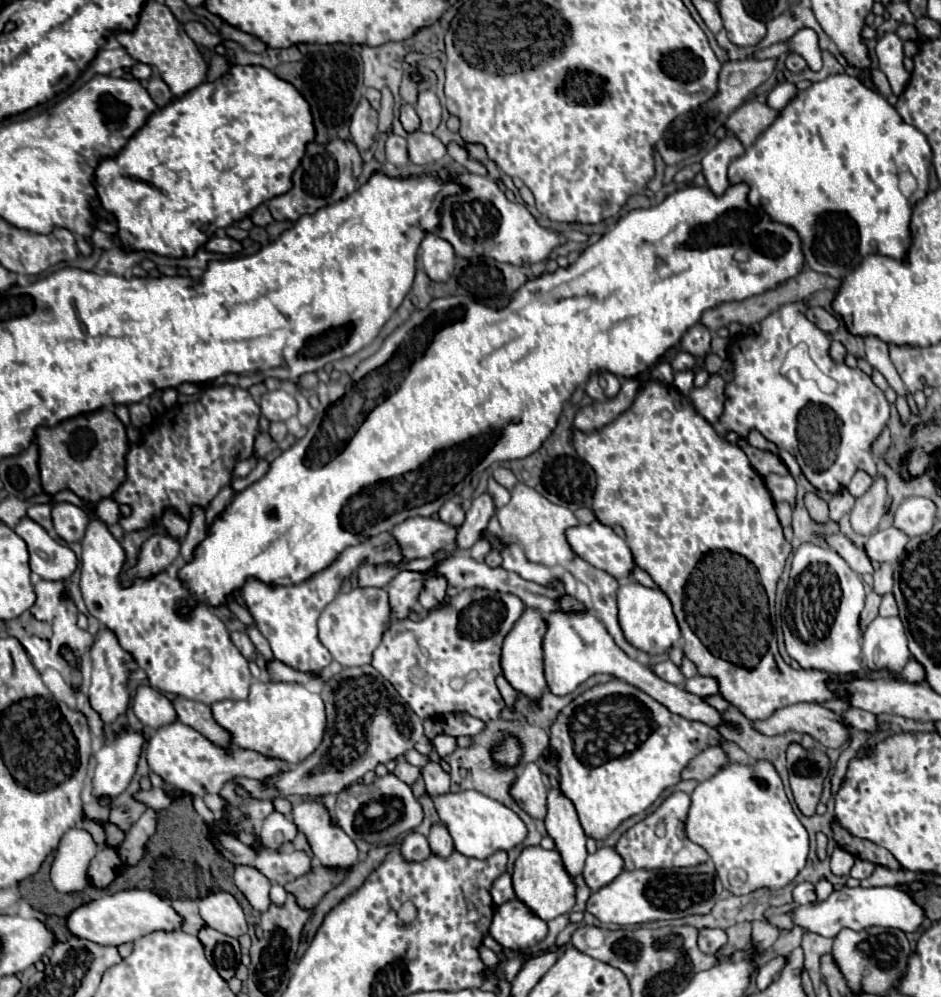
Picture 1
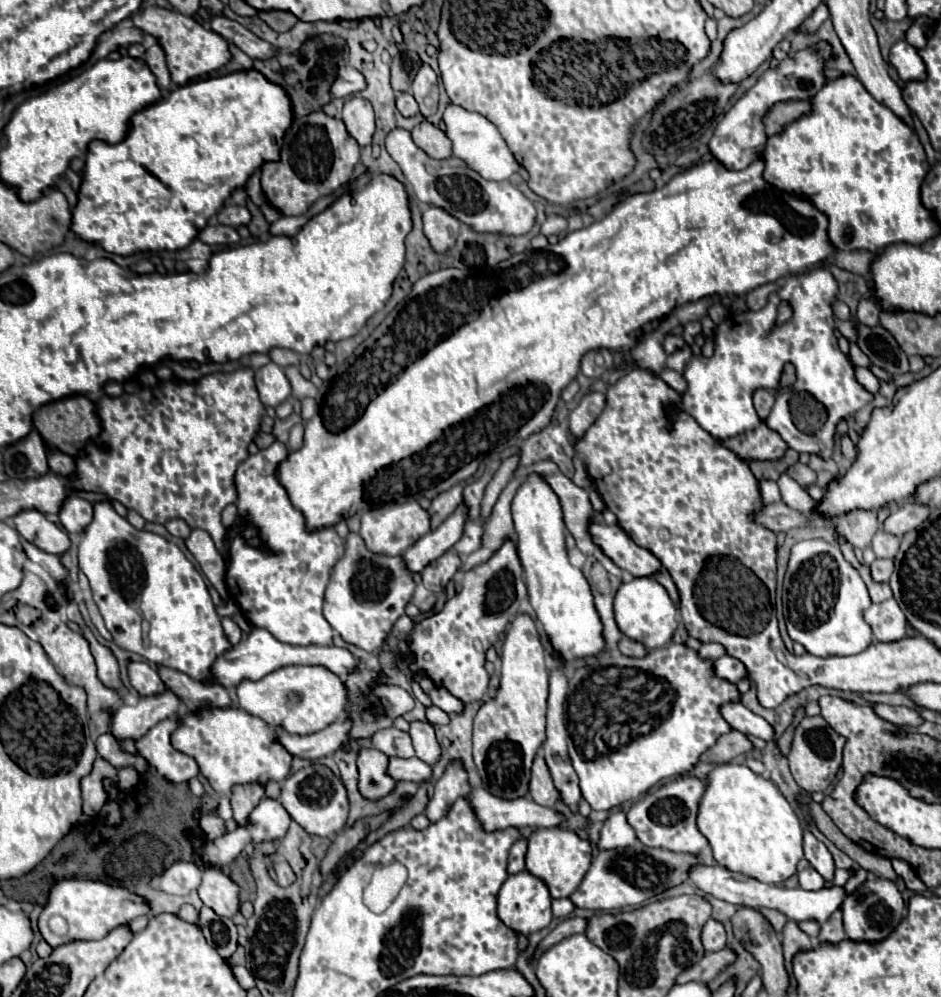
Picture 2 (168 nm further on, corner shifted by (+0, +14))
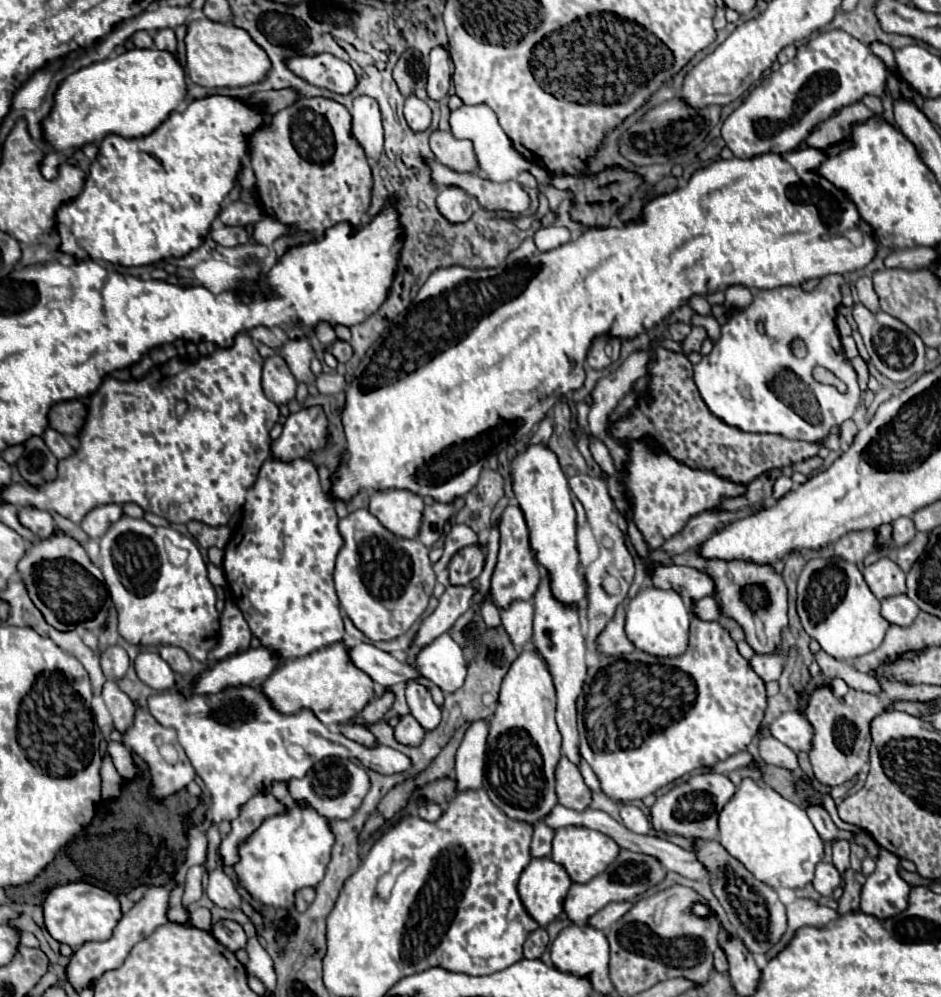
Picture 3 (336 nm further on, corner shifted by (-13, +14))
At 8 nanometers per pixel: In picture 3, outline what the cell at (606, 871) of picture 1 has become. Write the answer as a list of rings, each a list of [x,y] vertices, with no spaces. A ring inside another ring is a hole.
[[[624,804],[620,808],[620,816],[622,816],[622,822],[628,830],[632,830],[636,834],[648,834],[650,832],[650,822],[640,808],[636,808],[632,804]]]

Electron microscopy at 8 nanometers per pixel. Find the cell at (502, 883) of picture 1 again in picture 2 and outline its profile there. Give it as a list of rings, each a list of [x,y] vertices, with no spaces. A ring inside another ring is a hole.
[[[521,838],[513,844],[511,854],[509,854],[509,866],[507,866],[509,874],[517,874],[525,868],[525,850],[527,850],[527,840],[525,838]]]

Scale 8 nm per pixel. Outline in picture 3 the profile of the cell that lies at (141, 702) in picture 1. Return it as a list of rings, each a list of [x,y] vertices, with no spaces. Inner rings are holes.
[[[142,652],[138,654],[138,658],[134,660],[134,668],[138,678],[148,684],[150,688],[162,692],[162,690],[170,690],[176,684],[174,672],[172,668],[160,658],[158,652]]]

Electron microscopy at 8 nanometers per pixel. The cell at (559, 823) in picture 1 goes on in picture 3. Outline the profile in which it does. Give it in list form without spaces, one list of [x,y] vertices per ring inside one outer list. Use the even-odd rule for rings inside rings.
[[[546,574],[542,576],[542,582],[538,586],[538,592],[534,594],[534,646],[538,652],[546,658],[550,666],[550,674],[554,678],[556,686],[556,698],[558,698],[558,710],[556,710],[556,724],[562,734],[562,752],[566,758],[580,766],[580,752],[578,752],[578,728],[576,728],[576,698],[582,692],[584,678],[586,678],[586,646],[584,636],[580,632],[580,620],[578,612],[574,608],[562,606],[554,596],[550,594],[550,586],[546,582]]]

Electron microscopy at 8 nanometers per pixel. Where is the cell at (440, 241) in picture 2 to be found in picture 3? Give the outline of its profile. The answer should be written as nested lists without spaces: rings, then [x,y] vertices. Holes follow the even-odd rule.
[[[454,186],[450,188],[442,188],[438,192],[436,198],[438,210],[440,214],[450,222],[450,224],[464,224],[470,220],[472,212],[474,212],[474,202],[468,194],[462,194],[462,190],[454,190]]]

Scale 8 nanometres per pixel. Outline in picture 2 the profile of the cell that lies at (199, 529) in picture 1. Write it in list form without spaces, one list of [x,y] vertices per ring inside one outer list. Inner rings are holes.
[[[193,530],[191,536],[185,540],[189,552],[195,556],[195,560],[201,566],[203,574],[209,578],[209,582],[215,586],[221,598],[227,596],[225,590],[225,560],[217,552],[211,536],[205,530]]]

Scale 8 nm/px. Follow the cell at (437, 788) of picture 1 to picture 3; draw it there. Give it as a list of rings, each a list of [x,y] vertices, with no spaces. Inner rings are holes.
[[[408,682],[406,700],[408,700],[408,706],[410,706],[412,716],[418,720],[418,724],[420,724],[426,732],[432,732],[434,728],[438,728],[440,718],[442,718],[442,712],[440,712],[440,708],[432,702],[430,692],[428,692],[424,686],[420,686],[420,684],[416,684],[416,682]]]

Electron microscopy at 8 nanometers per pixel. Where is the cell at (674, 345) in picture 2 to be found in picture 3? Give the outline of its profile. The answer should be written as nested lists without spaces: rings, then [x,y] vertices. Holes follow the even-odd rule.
[[[682,322],[672,324],[672,326],[670,326],[670,334],[672,334],[672,340],[684,342],[684,338],[690,334],[690,324],[682,324]]]

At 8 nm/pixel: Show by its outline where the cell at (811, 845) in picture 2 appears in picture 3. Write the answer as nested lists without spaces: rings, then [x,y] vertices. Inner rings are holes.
[[[808,806],[806,812],[824,842],[838,842],[838,840],[852,840],[854,838],[853,832],[836,828],[832,818],[828,816],[828,812],[822,806]]]

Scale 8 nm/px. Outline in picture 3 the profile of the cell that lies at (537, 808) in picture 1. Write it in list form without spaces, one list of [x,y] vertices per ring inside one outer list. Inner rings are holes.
[[[562,756],[556,766],[556,796],[562,806],[572,810],[584,810],[592,800],[580,770],[566,756]]]

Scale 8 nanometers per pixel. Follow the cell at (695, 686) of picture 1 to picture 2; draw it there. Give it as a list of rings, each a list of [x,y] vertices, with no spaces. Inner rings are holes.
[[[723,656],[723,658],[715,660],[715,672],[717,672],[717,676],[721,676],[729,682],[739,682],[741,678],[749,676],[745,666],[733,656]]]

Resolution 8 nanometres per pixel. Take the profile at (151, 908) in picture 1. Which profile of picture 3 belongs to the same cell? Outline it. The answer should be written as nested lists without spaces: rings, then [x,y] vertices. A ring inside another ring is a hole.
[[[70,882],[64,886],[56,886],[44,900],[44,924],[50,936],[70,948],[78,948],[84,942],[98,942],[112,936],[116,924],[122,918],[118,898],[88,882]]]

